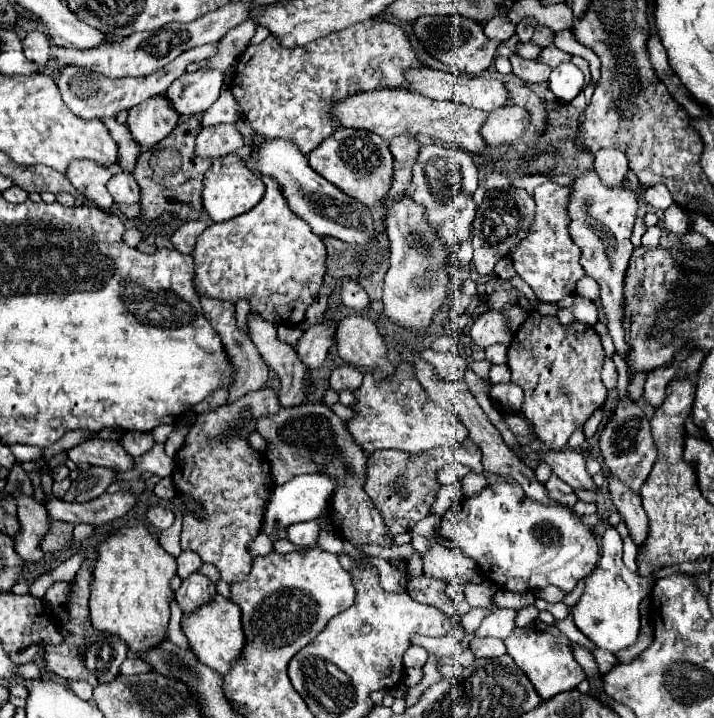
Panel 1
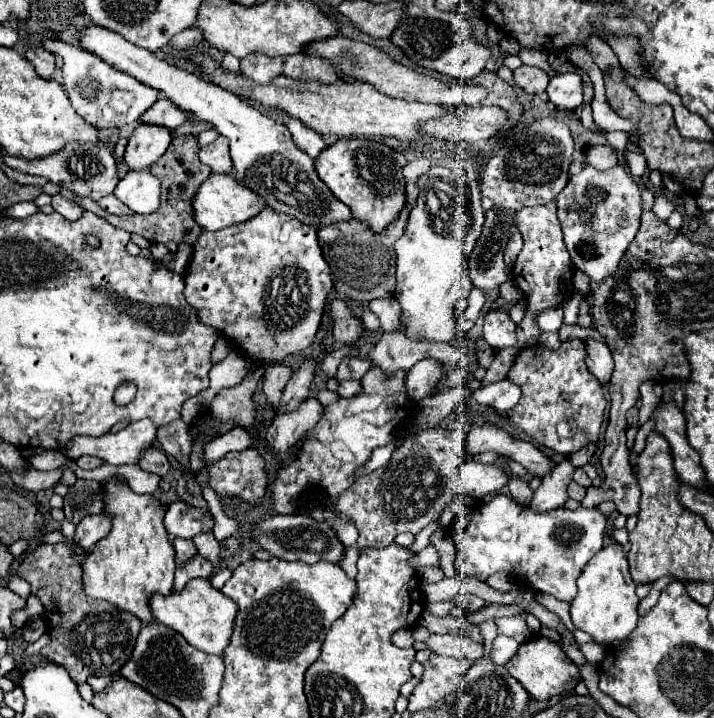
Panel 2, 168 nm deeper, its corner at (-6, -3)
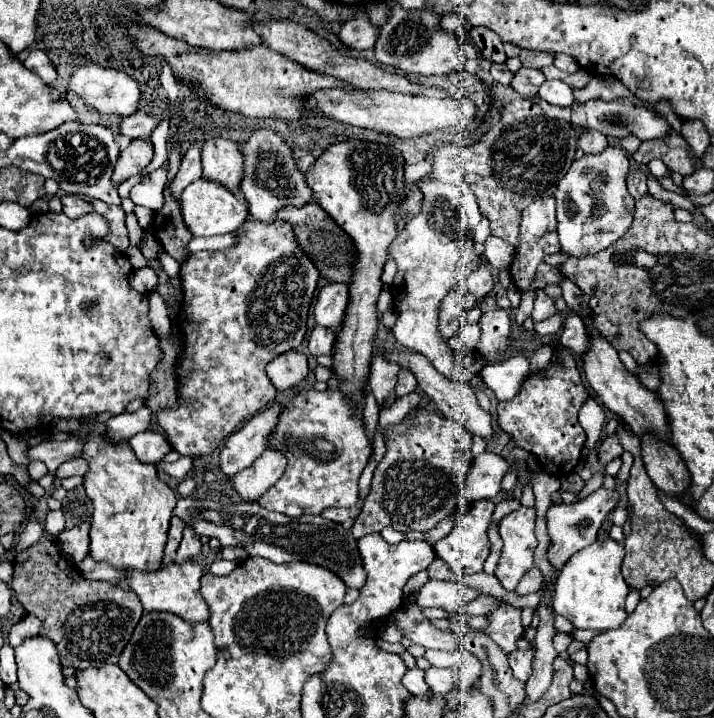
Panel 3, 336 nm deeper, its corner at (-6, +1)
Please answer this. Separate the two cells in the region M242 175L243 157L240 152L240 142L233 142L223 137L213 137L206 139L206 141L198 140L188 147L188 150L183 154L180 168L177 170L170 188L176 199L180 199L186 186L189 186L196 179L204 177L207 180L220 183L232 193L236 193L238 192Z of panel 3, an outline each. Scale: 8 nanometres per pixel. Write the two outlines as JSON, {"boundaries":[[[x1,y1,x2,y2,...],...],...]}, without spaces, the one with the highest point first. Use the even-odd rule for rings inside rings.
{"boundaries":[[[213,137,203,141,201,151,202,177,220,183,238,192,243,175,243,157,240,142,223,137]],[[198,140,188,147,188,150,183,154,180,168,177,170,170,188,176,199,181,198,182,191,191,182,202,177,201,151,203,140]]]}

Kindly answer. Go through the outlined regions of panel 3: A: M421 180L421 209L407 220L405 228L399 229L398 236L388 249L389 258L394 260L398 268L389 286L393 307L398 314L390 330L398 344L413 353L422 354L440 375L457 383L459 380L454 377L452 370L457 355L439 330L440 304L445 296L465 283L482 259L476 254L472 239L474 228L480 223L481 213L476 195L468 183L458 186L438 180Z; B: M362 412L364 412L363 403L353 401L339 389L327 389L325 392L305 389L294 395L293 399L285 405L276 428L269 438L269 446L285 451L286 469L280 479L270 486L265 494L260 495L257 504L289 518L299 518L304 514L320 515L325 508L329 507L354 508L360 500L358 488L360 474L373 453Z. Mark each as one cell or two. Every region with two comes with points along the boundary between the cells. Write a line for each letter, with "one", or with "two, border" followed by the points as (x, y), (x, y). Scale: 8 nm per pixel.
A: one
B: one

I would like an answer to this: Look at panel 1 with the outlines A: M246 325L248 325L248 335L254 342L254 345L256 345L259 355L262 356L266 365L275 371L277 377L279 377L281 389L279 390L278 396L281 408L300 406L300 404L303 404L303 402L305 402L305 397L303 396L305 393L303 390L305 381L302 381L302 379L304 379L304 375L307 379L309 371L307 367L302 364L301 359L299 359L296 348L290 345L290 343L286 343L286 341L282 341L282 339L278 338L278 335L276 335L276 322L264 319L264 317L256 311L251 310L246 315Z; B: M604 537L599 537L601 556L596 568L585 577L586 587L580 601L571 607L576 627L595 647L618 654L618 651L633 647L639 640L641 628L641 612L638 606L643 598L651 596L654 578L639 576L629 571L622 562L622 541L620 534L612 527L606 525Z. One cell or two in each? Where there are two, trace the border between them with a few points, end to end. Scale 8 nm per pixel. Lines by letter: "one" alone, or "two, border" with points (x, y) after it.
A: one
B: one

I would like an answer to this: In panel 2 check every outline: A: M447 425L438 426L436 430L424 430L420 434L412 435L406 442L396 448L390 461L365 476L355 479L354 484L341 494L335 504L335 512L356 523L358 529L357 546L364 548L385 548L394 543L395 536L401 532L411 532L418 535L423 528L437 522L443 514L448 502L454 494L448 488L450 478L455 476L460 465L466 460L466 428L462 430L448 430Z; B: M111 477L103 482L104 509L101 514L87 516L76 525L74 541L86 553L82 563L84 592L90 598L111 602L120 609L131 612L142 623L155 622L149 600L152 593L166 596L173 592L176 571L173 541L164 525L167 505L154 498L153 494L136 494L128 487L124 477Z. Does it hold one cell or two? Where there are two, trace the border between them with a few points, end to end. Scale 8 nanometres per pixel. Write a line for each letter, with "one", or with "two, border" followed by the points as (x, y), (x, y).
A: one
B: two, border (101, 513), (109, 518), (110, 527), (107, 533), (86, 554)

